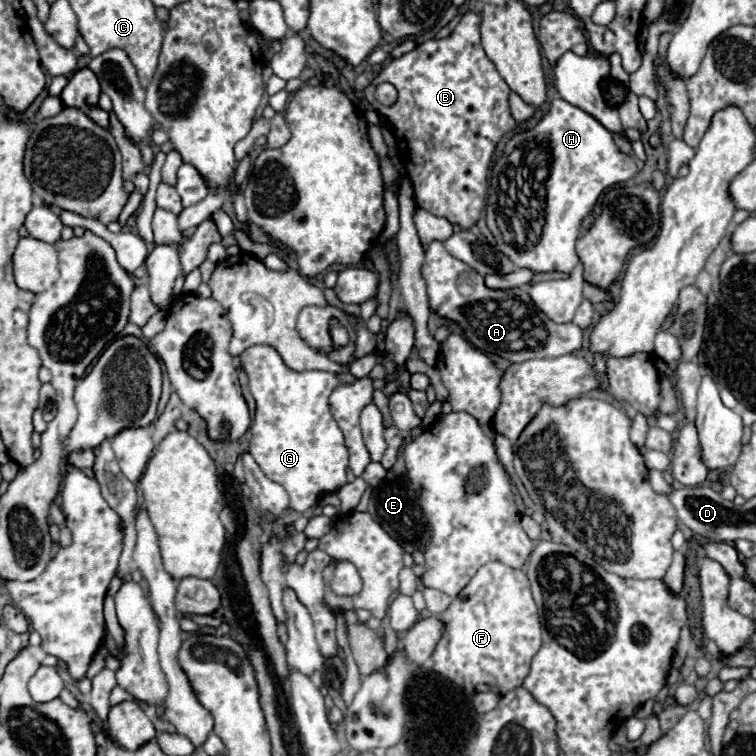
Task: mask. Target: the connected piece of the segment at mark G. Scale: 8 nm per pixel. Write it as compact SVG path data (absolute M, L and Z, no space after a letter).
M250 346L244 354L240 354L240 360L242 360L242 368L246 370L246 374L248 374L248 378L250 378L250 392L252 392L252 396L254 396L254 400L256 400L256 414L254 414L254 422L252 422L252 440L250 440L248 452L252 454L254 462L260 466L260 470L262 470L270 480L274 480L274 482L278 482L280 486L286 488L286 492L288 492L288 496L290 496L290 508L294 508L296 512L304 512L304 510L312 508L324 494L328 494L328 492L338 492L338 490L346 484L348 452L346 452L346 446L344 446L344 436L342 436L342 432L340 432L340 428L338 428L338 424L336 424L336 420L332 418L330 408L328 408L328 396L330 396L332 390L340 384L340 380L338 380L332 372L328 371L318 372L318 370L314 370L314 372L307 372L313 370L306 370L305 372L294 372L294 370L290 370L290 368L284 366L280 354L278 354L276 350L272 350L272 346Z

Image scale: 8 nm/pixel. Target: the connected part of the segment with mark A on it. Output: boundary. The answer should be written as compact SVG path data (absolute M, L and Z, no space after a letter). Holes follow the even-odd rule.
M432 242L426 246L422 274L428 284L430 308L440 316L458 322L468 342L472 342L478 350L502 356L510 362L524 362L530 358L556 358L572 354L582 346L582 330L576 324L556 324L546 318L524 288L512 288L508 292L490 290L484 286L484 276L478 276L480 284L464 280L466 270L470 268L448 254L442 242ZM524 320L526 328L522 324Z

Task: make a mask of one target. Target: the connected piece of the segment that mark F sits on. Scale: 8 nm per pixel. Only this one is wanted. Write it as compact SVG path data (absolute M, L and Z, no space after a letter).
M502 562L484 564L470 584L452 600L448 610L440 614L440 620L446 624L446 630L432 654L434 672L446 676L466 692L474 692L478 686L488 686L488 690L504 696L508 690L522 686L528 676L530 662L540 650L538 610L530 592L528 576L522 570L510 568Z

